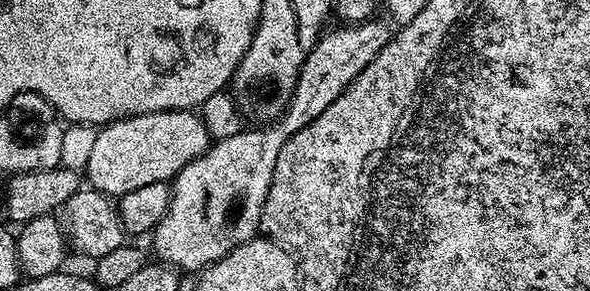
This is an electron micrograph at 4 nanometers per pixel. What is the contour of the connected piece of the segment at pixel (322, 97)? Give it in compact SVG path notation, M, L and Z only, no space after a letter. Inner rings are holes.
M374 17L357 25L339 25L340 27L332 31L323 32L317 44L314 45L313 51L309 53L308 59L305 60L304 67L301 68L297 85L290 97L290 104L282 117L265 127L250 127L223 141L214 141L205 153L192 159L192 163L188 163L175 175L168 211L164 219L160 219L160 223L152 231L153 256L157 260L173 265L179 271L185 271L185 269L201 271L206 266L224 259L224 255L240 247L240 243L251 241L256 236L262 224L264 203L268 195L268 187L272 183L276 155L280 155L280 147L296 131L302 130L308 123L314 122L322 115L358 77L360 71L391 41L394 29L393 26L390 27L391 22L387 18L384 19Z

